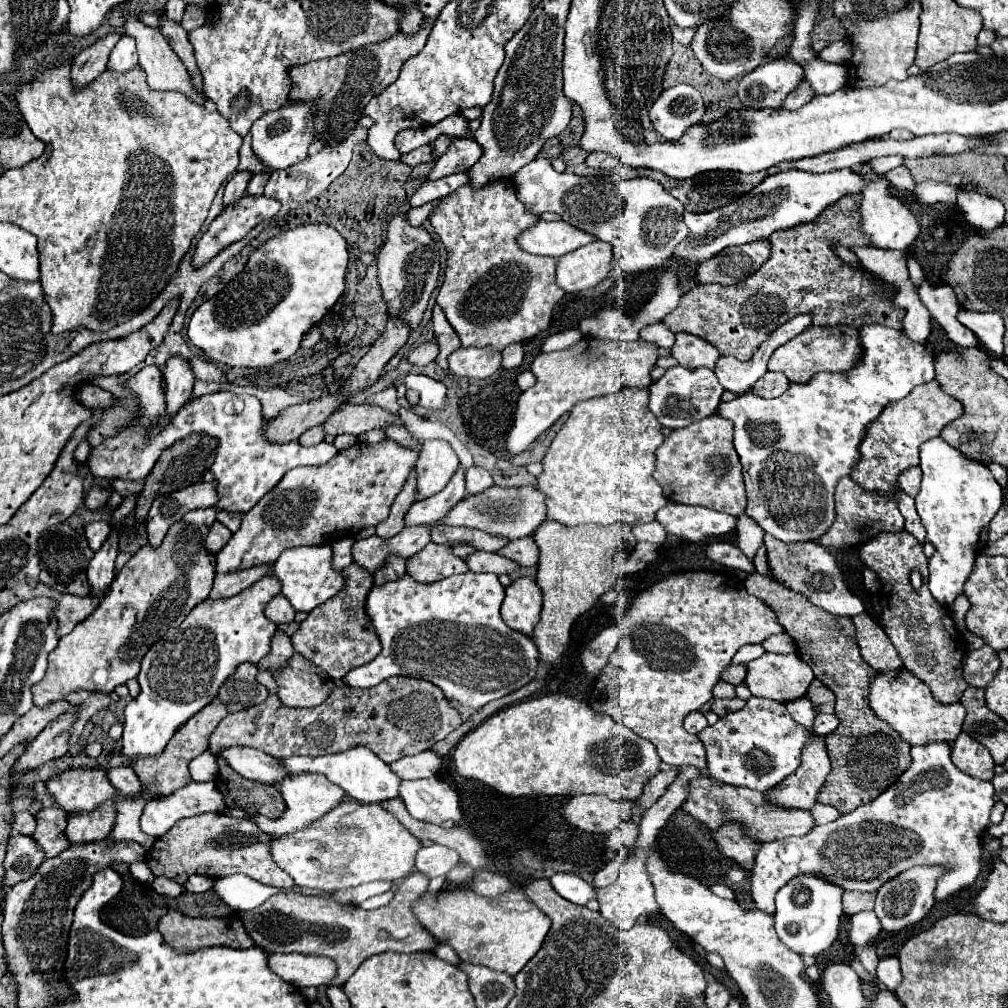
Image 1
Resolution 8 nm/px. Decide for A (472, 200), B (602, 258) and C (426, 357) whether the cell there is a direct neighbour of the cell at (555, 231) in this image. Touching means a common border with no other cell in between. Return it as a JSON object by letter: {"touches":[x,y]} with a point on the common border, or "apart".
{"A":{"touches":[532,252]},"B":{"touches":[575,248]},"C":"apart"}

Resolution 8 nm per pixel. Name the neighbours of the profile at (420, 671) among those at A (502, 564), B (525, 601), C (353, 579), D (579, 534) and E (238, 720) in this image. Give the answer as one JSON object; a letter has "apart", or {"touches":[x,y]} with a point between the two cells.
{"A":{"touches":[484,573]},"B":{"touches":[506,622]},"C":{"touches":[374,632]},"D":{"touches":[537,648]},"E":{"touches":[403,676]}}

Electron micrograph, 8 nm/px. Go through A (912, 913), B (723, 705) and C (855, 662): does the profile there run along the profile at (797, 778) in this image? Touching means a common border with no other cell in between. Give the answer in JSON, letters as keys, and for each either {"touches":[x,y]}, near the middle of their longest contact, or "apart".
{"A":"apart","B":"apart","C":{"touches":[828,771]}}

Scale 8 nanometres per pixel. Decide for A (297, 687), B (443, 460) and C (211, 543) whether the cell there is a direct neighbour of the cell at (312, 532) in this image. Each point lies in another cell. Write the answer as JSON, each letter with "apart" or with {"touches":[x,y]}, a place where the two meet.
{"A":"apart","B":{"touches":[417,458]},"C":{"touches":[224,545]}}

